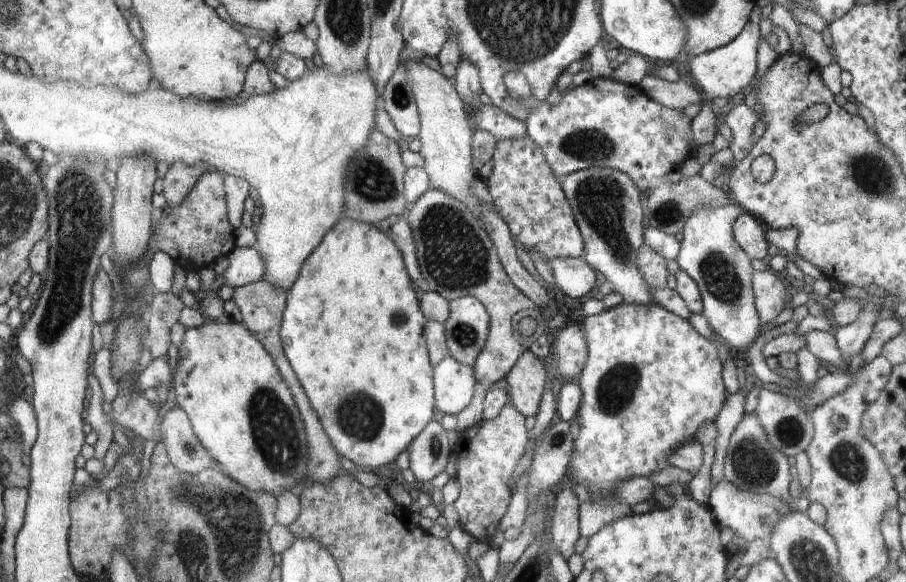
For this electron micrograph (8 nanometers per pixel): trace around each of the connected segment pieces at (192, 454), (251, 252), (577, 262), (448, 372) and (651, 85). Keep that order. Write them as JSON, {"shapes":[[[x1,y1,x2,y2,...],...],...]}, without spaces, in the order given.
{"shapes":[[[180,407,163,414,160,431,168,458,180,472,196,474,206,467,218,467,194,434,188,415]],[[236,247,228,256,229,266,217,278,217,286,226,286,233,290,248,283,262,279,264,261,254,247]],[[583,257,553,258,548,263,552,267,557,286,568,296,590,296,597,289,594,269]],[[448,356,433,370,435,408,456,416,472,402,476,379,473,367]],[[648,74,639,82,638,87,648,98,655,100,662,106,681,111,688,104,701,106,706,101,700,91,694,89,682,78,676,82,668,82]]]}

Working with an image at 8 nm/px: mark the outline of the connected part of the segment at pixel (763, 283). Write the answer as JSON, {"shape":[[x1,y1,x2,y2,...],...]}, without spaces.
{"shape":[[753,269,755,305,762,324,772,322,788,306,789,292,774,272]]}

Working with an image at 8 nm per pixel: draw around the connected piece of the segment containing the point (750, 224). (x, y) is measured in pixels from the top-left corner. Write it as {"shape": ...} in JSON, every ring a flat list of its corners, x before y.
{"shape":[[752,214,739,216,733,224,733,235,738,246,751,258,767,261,768,245,762,228]]}

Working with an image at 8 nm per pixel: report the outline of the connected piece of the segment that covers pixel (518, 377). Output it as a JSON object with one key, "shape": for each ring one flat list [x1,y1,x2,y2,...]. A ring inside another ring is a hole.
{"shape":[[531,350,522,353,506,375,510,403,526,418,536,416,547,378,543,361]]}

